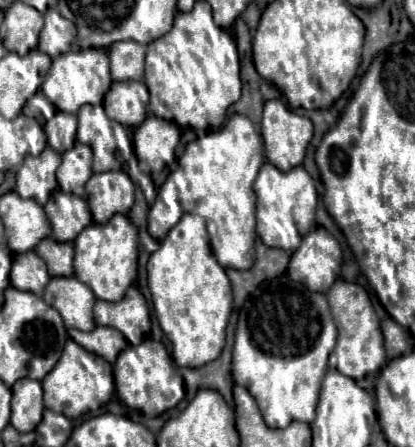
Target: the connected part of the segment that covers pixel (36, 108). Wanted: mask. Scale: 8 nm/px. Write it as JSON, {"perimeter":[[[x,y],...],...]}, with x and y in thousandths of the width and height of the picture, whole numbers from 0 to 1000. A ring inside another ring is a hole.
{"perimeter":[[[89,206],[80,219],[70,219],[70,228],[60,228],[55,255],[70,260],[70,264],[84,264],[94,277],[108,277],[118,264],[128,264],[133,242],[128,242],[128,233],[108,219],[104,206]]]}

